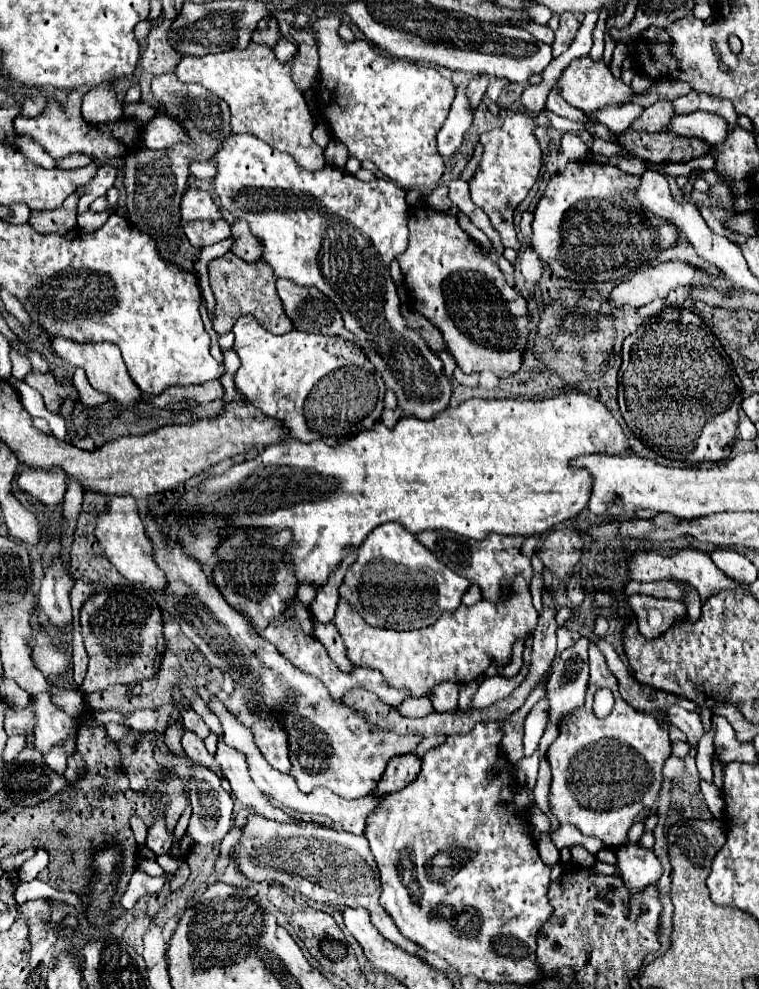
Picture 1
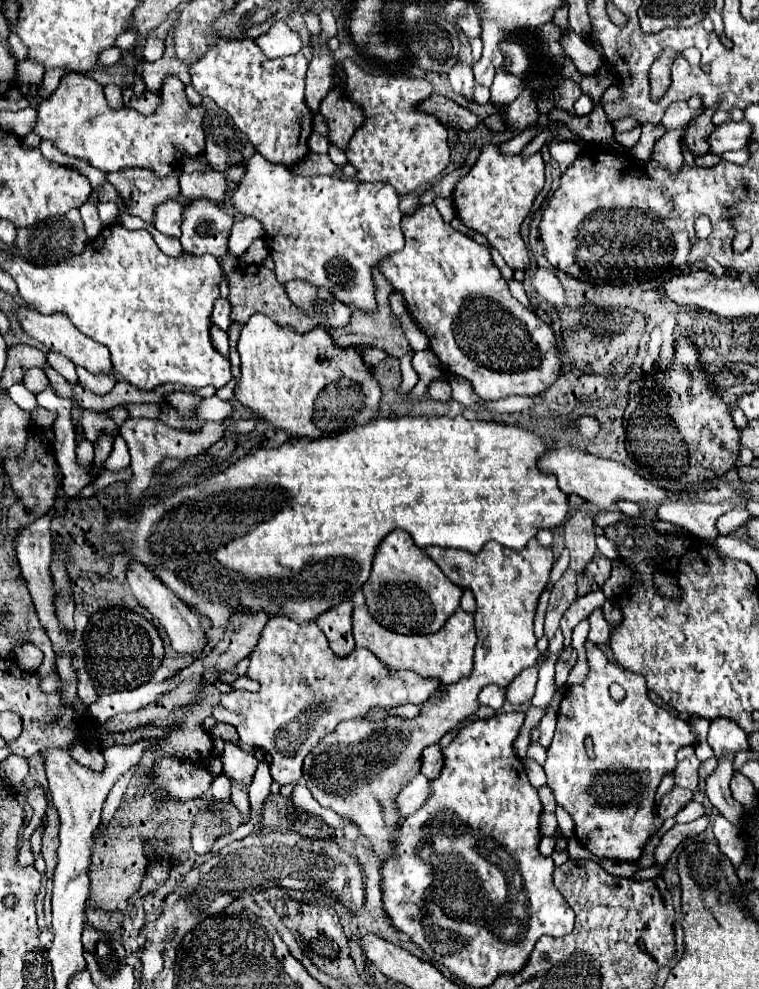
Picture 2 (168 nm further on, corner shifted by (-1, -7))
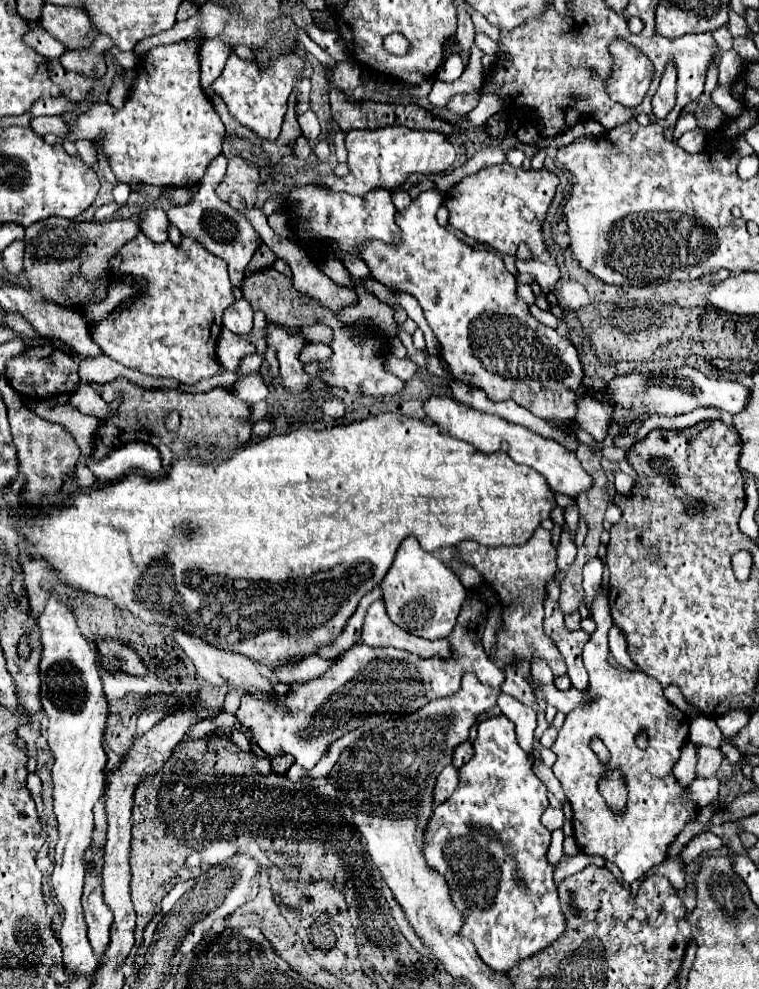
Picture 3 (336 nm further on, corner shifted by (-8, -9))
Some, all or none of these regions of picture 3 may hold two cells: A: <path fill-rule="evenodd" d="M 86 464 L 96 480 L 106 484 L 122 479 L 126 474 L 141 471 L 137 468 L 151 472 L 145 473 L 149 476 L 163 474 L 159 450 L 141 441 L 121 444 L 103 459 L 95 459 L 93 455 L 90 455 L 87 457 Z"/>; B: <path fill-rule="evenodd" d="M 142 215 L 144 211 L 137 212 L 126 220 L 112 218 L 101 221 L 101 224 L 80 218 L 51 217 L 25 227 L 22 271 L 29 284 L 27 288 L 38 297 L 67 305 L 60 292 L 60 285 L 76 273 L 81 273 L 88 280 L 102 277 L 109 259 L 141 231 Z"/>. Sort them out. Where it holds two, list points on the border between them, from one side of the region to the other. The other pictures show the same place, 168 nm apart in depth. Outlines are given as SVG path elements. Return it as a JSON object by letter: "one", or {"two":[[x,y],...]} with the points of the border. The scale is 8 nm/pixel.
{"A":"one","B":"one"}

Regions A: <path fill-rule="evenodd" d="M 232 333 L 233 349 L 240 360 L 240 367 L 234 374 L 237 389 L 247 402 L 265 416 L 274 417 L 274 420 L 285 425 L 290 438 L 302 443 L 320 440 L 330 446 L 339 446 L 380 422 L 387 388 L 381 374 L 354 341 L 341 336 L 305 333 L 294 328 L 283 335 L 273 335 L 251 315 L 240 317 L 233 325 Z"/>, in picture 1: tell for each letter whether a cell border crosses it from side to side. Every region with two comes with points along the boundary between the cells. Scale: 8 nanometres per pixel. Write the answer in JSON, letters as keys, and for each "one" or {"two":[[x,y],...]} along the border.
{"A":"one"}

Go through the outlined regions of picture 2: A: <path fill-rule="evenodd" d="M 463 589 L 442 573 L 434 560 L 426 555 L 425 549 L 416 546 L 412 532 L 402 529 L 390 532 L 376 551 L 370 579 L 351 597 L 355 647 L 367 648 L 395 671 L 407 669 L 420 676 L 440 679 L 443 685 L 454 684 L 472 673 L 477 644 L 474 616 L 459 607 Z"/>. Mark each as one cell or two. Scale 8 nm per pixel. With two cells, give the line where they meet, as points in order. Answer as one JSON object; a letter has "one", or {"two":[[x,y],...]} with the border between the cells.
{"A":{"two":[[362,591],[369,614],[379,624],[404,634],[424,634],[436,631],[459,607]]}}

